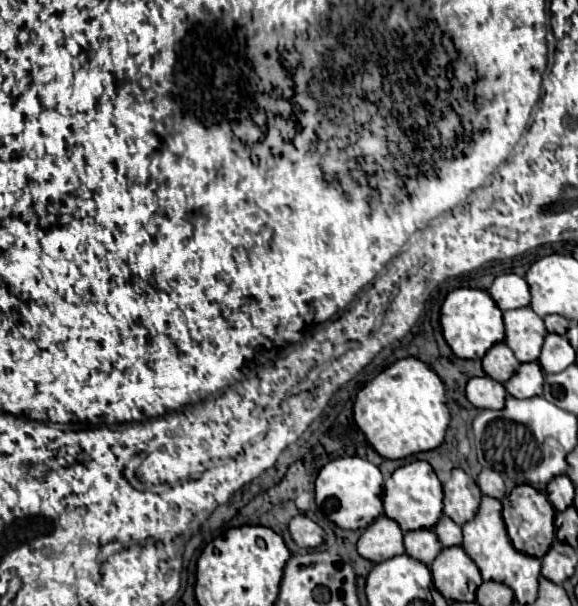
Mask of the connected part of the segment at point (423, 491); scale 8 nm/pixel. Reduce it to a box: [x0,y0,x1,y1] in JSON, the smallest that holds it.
[383,460,443,532]

